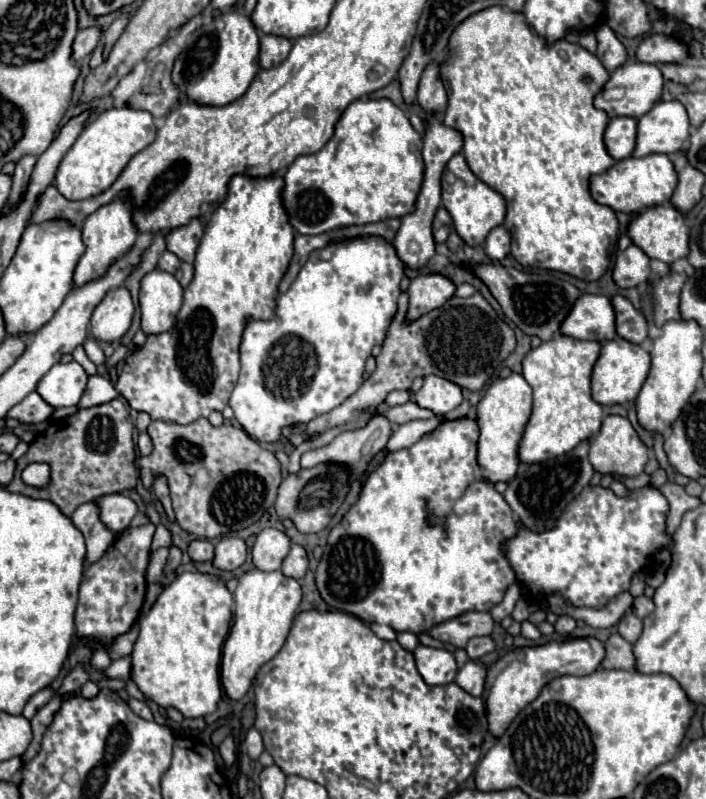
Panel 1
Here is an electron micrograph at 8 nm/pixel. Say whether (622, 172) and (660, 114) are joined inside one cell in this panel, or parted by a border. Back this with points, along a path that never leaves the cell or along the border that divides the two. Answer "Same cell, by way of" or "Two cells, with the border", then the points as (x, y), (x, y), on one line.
Two cells, with the border (633, 155), (635, 157), (644, 157), (649, 156), (650, 154), (667, 154), (669, 157), (672, 157)

